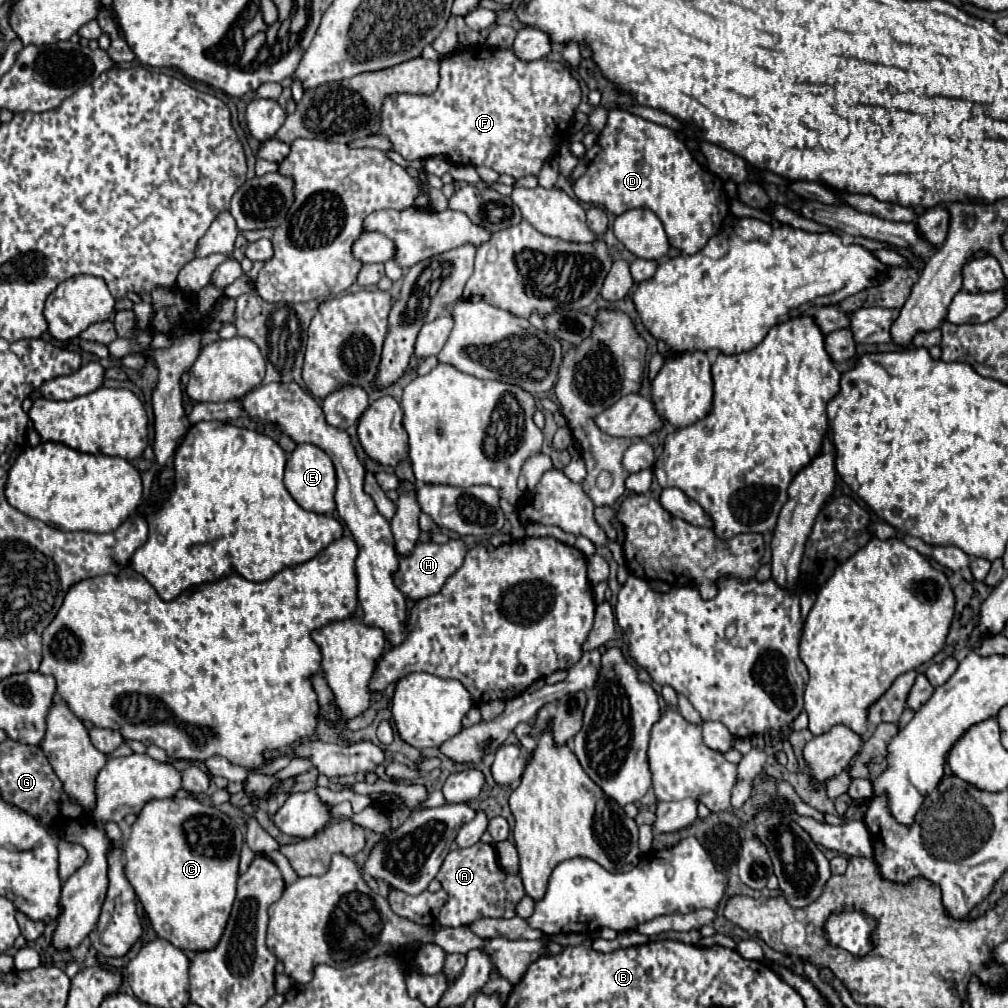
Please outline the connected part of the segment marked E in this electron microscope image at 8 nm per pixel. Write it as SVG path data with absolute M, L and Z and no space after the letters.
M301 443L289 455L287 465L285 465L285 487L291 493L291 497L307 511L315 511L315 513L335 511L335 499L333 499L335 487L337 487L335 467L329 455L313 443Z

